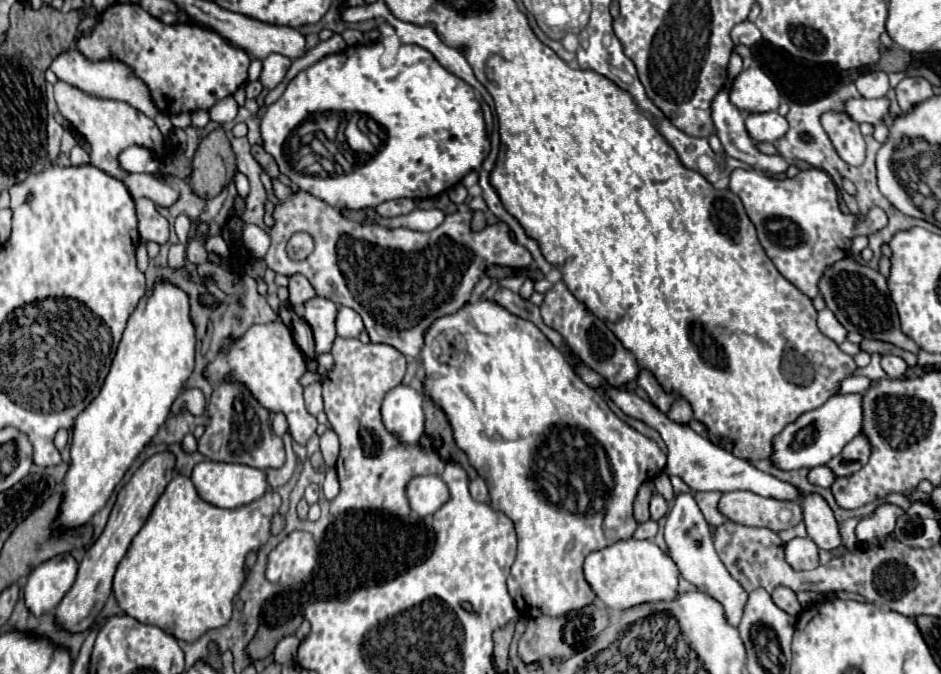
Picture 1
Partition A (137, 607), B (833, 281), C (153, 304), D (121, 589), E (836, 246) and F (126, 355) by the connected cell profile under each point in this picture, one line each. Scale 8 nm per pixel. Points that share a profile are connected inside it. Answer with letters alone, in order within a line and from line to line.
A D
B
C F
E

